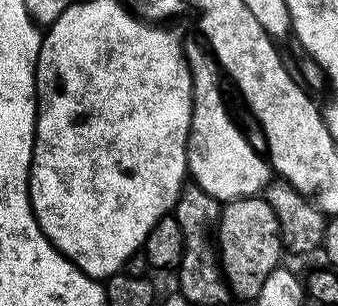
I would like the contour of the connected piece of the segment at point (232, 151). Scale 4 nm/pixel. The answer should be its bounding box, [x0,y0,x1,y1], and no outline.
[183,39,270,203]

